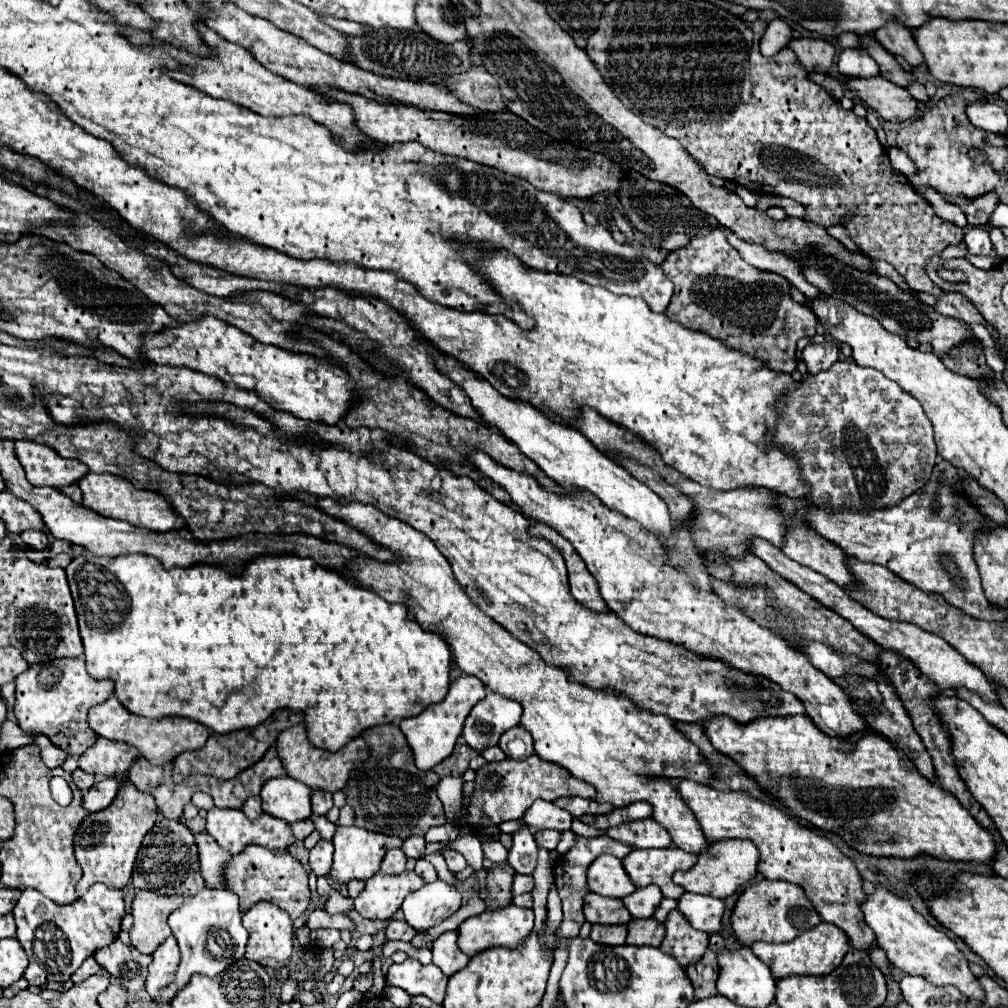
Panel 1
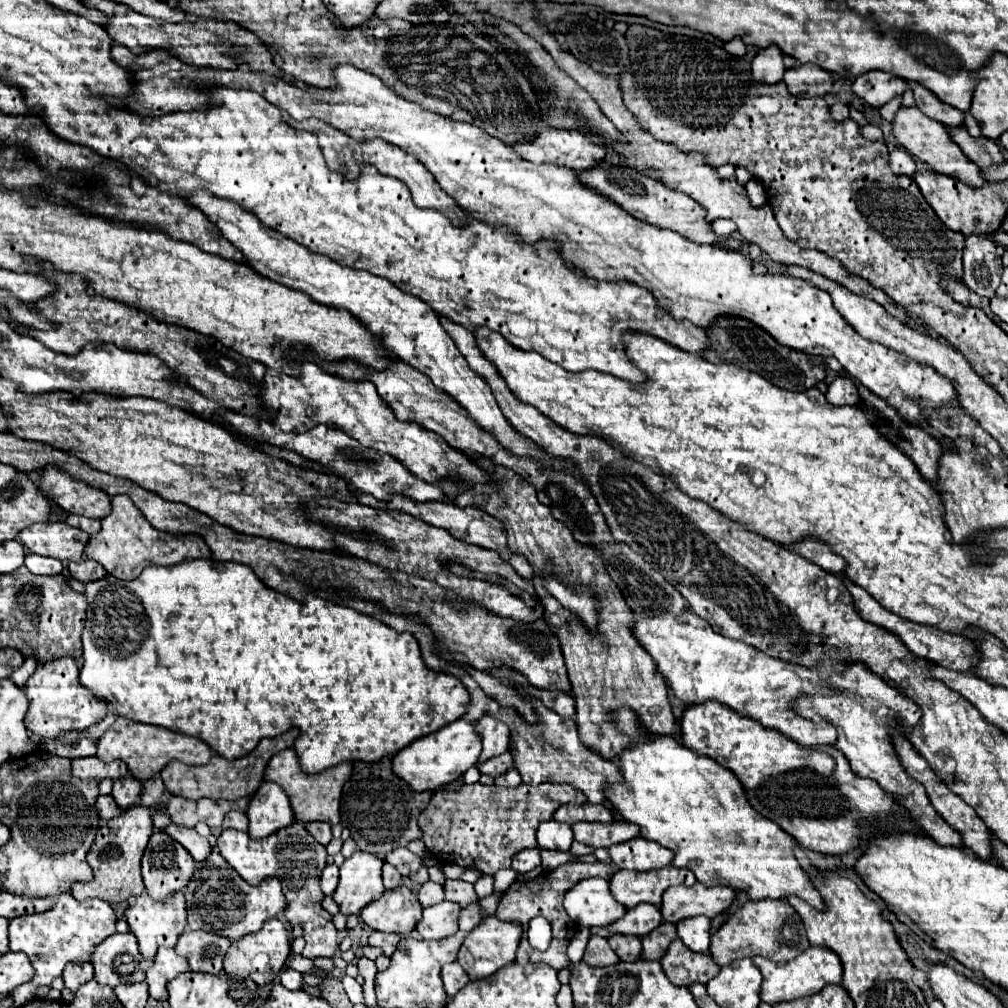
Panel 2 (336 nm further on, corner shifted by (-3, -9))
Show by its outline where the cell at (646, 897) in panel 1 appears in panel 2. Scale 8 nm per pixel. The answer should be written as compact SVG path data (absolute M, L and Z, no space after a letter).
M640 903L624 913L618 921L614 921L608 927L591 927L591 934L602 935L602 937L612 937L612 935L634 935L634 937L644 937L652 929L656 929L662 923L660 909L650 905L650 903Z

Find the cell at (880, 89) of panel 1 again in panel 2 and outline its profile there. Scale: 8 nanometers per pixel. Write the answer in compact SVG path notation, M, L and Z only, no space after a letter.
M900 107L900 111L896 113L896 121L892 123L894 127L894 135L896 139L900 141L900 145L914 157L918 157L920 161L928 163L932 171L936 173L942 173L942 175L948 175L948 177L954 177L958 181L962 181L964 185L970 185L970 187L982 187L984 185L984 177L980 173L980 167L976 163L972 163L964 153L962 149L952 141L952 137L948 135L948 129L926 117L922 111L918 111L916 107Z

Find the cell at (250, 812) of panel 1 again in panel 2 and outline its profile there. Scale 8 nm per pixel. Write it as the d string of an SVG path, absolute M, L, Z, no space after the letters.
M230 811L224 817L224 829L238 829L238 831L246 831L248 829L248 819L244 813L240 811Z

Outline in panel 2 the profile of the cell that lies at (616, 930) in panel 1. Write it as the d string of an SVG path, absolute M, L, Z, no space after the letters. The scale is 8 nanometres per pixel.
M592 935L588 945L586 945L586 953L582 957L582 961L586 961L588 965L592 967L608 967L608 965L614 965L618 963L618 955L610 949L608 941L604 937L598 937L598 935Z

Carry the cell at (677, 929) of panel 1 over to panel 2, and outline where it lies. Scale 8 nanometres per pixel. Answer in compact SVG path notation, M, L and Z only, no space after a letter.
M674 939L662 957L666 977L678 985L688 987L692 983L708 983L718 975L720 967L706 953L692 953L680 939Z

